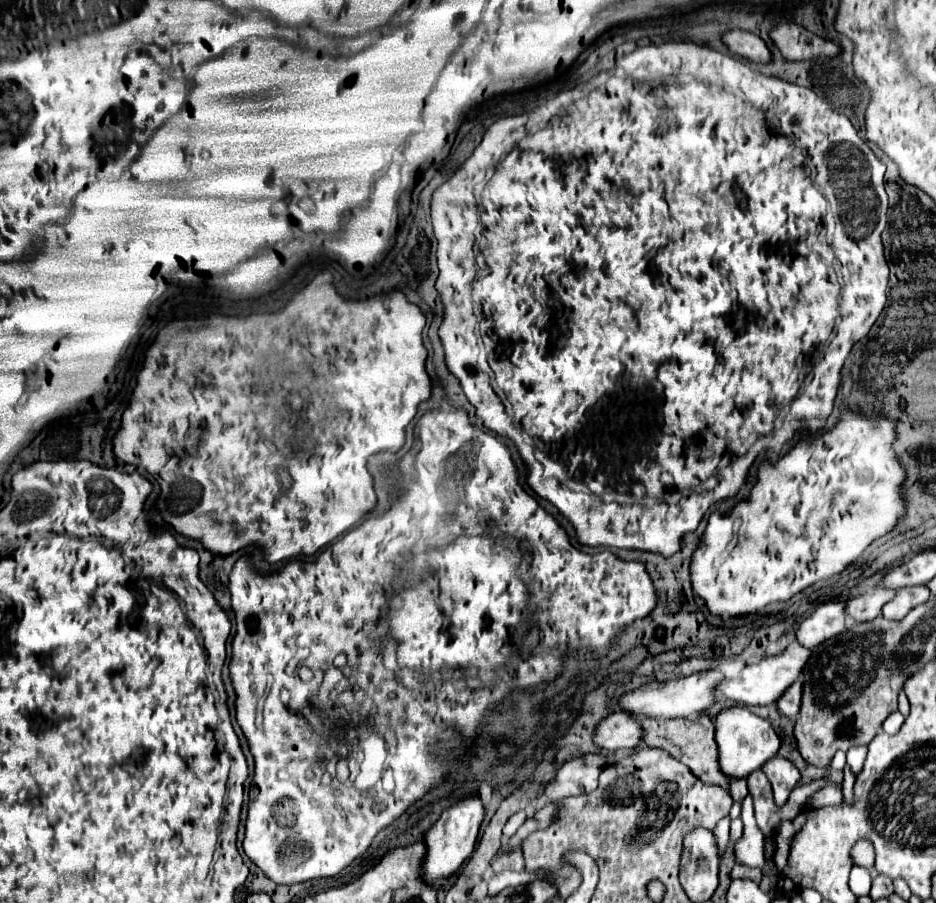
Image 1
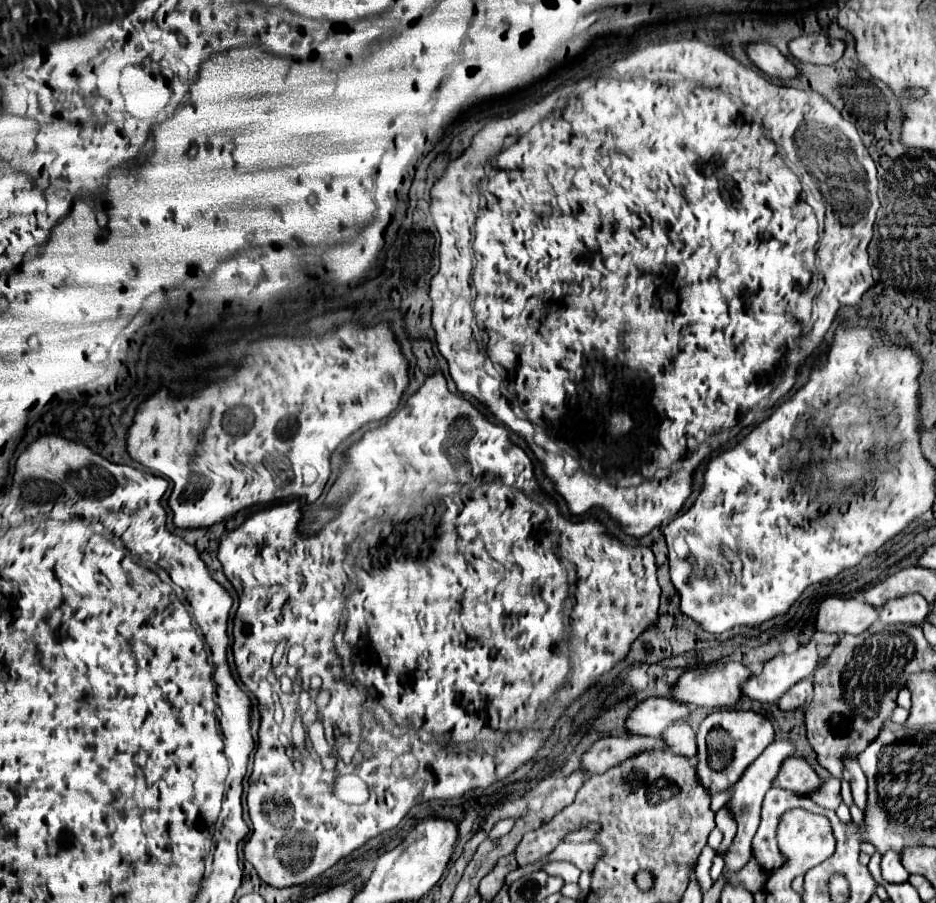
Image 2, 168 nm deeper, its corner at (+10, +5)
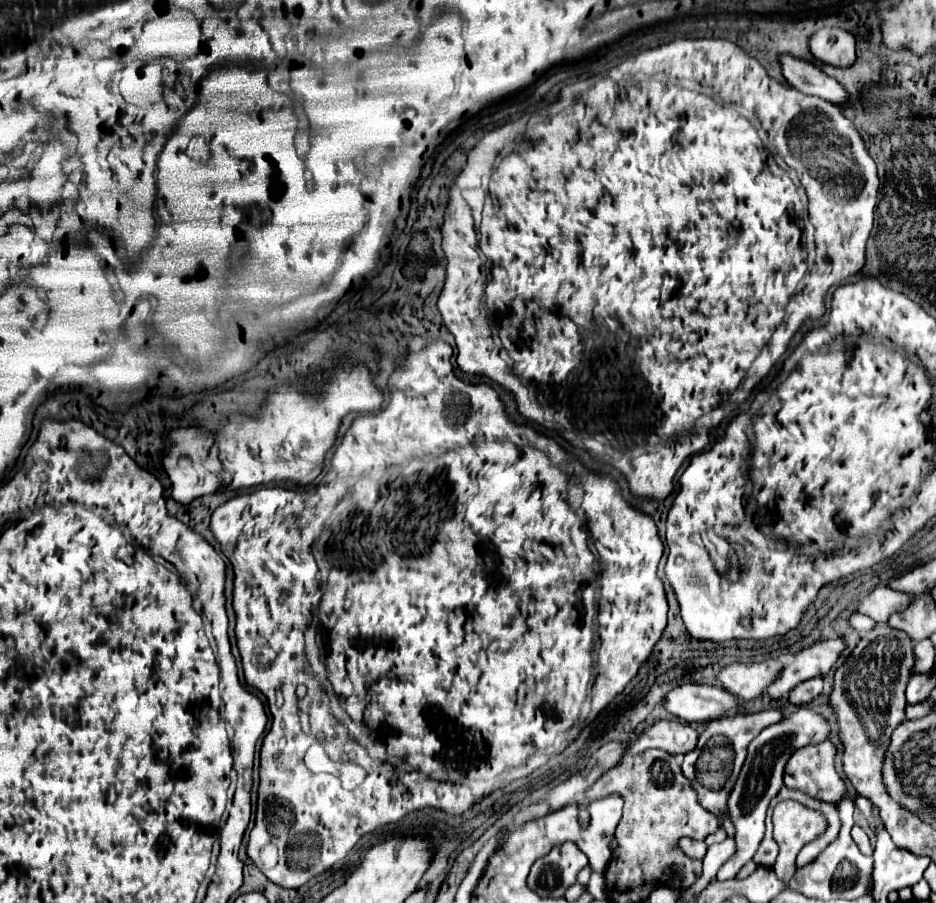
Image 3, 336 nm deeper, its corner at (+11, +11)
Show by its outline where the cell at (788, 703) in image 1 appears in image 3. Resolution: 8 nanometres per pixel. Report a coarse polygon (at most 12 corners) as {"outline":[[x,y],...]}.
{"outline":[[821,677],[803,681],[789,695],[793,705],[807,705],[823,691]]}

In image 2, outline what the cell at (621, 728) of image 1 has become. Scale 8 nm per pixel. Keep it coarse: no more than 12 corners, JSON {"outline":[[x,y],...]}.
{"outline":[[672,699],[640,701],[624,721],[624,733],[658,737],[688,707]]}

